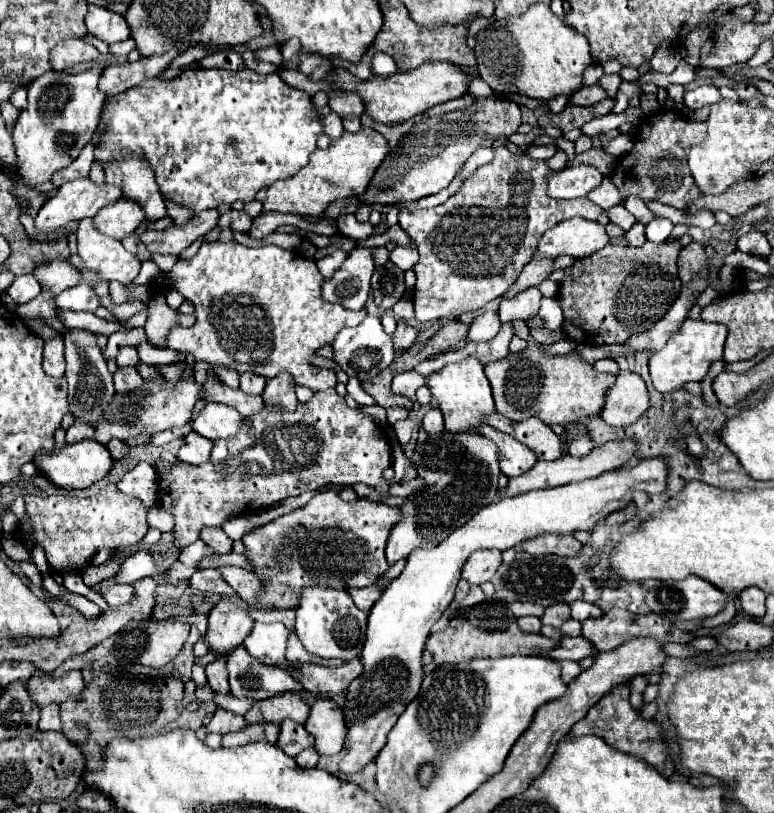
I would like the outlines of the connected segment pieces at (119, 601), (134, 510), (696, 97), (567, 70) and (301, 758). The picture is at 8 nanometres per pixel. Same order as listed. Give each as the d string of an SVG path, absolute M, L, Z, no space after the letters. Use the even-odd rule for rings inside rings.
M103 581L103 587L99 593L109 605L123 605L133 597L131 585L117 585L113 581Z
M109 483L93 497L73 497L73 495L49 495L49 497L25 497L27 519L21 521L15 531L17 539L31 545L41 545L45 549L49 565L57 573L79 571L91 561L97 549L101 547L123 547L139 543L149 531L147 509L141 501L125 497L115 483Z
M705 85L705 87L697 87L697 89L687 91L683 99L685 99L685 105L687 105L691 111L697 111L697 109L701 109L701 107L705 107L705 105L711 105L711 103L719 101L721 95L719 95L717 87Z
M537 3L531 5L523 15L509 17L509 19L495 19L495 23L487 25L483 31L475 37L475 57L477 57L477 69L485 83L495 93L521 93L531 99L549 101L557 95L571 95L581 87L581 77L587 65L591 65L591 53L589 43L585 37L581 37L575 29L569 29L561 19L557 19L549 5Z
M309 747L309 749L301 751L301 753L295 757L297 765L299 765L299 767L303 767L303 769L309 769L309 767L317 767L317 759L319 759L319 755L317 755L317 751L315 751L313 747Z

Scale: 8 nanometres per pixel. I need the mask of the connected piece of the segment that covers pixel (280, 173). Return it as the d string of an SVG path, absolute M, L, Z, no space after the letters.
M185 69L179 77L175 77L173 81L155 81L149 79L121 95L115 95L111 99L107 99L101 121L105 125L103 135L99 137L99 143L95 147L95 159L105 167L111 159L121 157L121 153L139 153L143 157L147 157L147 161L151 163L151 169L155 171L157 177L157 185L163 193L163 197L181 203L185 207L191 207L193 211L201 211L201 209L211 209L211 207L219 207L221 203L235 203L235 201L251 201L255 199L257 191L263 187L273 185L279 179L287 179L293 177L301 167L305 167L309 163L309 155L317 149L317 137L321 135L321 115L317 113L317 109L311 103L311 97L299 89L289 87L285 81L281 81L281 77L277 73L273 75L259 75L251 69L243 69L243 71L227 71L227 69Z

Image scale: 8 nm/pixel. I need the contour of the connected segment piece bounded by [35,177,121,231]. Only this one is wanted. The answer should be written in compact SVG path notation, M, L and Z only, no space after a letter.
M81 177L59 187L55 197L49 197L35 215L35 227L39 231L51 231L63 227L73 219L95 217L99 209L117 201L121 189L109 183L93 183L91 177Z

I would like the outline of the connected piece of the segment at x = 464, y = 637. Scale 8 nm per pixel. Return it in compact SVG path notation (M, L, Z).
M461 623L459 627L447 627L445 631L431 633L427 639L427 651L433 655L435 663L445 665L445 663L461 663L461 661L471 661L471 659L481 659L481 657L505 657L513 653L523 653L523 655L547 655L553 647L557 647L557 641L547 639L539 633L523 633L517 623L511 623L509 629L505 631L481 631L473 627L471 623Z

